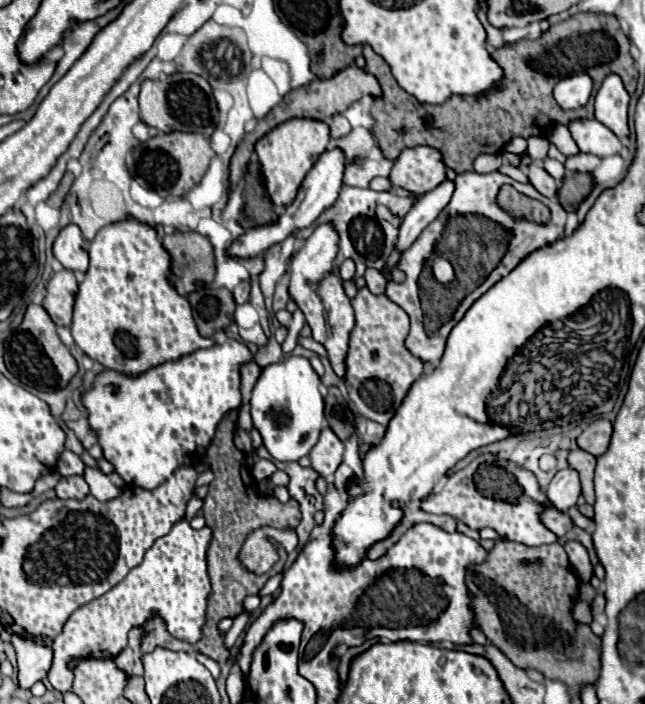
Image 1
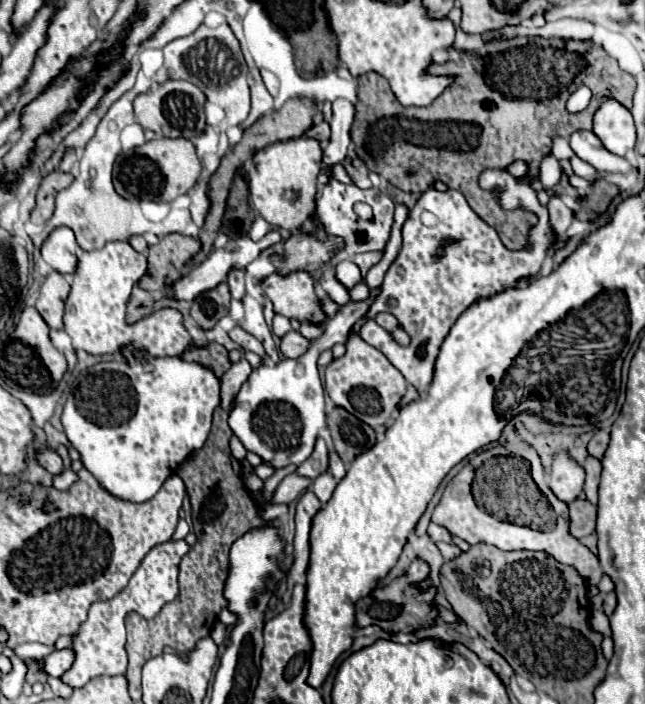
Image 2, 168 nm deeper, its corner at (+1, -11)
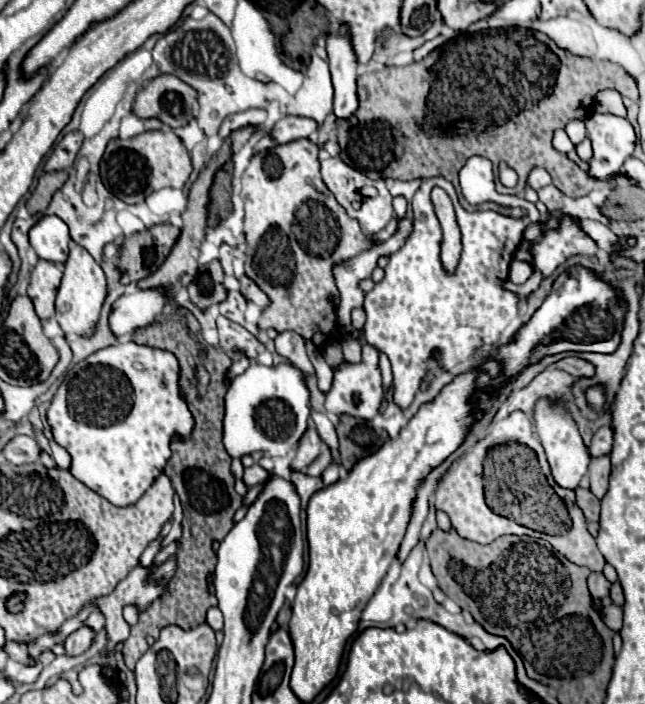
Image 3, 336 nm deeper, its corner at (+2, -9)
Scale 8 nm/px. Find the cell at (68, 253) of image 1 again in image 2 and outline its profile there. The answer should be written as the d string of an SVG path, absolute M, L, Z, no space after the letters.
M69 227L55 229L41 247L43 259L59 273L75 273L77 269L77 239Z

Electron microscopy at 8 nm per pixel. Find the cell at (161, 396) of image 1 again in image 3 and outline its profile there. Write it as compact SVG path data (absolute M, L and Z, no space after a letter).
M128 341L128 343L116 343L112 347L106 347L106 349L100 349L96 353L92 353L90 357L86 357L84 361L76 363L64 377L62 385L58 387L56 395L52 397L52 403L46 411L46 419L48 419L48 425L52 427L52 435L54 435L54 441L64 447L70 457L72 457L72 463L70 463L70 473L82 481L86 487L90 487L94 493L98 493L100 497L108 499L112 505L116 507L128 507L128 505L134 505L144 493L146 489L154 483L154 479L162 473L166 461L170 459L170 439L174 435L180 435L180 437L186 437L194 425L194 419L186 407L186 401L180 397L180 391L178 391L178 373L180 373L180 367L178 367L178 361L176 357L170 353L170 351L162 351L162 349L154 349L154 347L146 347L146 345L136 345L134 341Z

